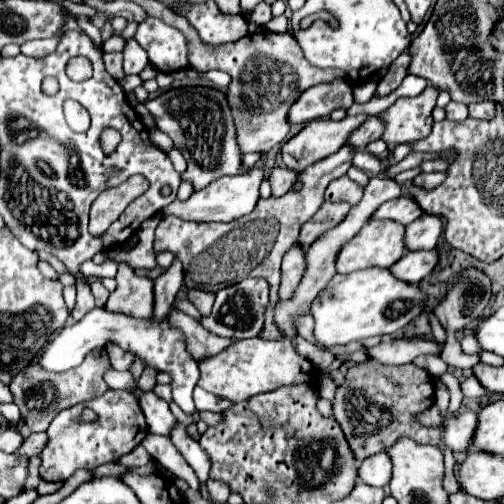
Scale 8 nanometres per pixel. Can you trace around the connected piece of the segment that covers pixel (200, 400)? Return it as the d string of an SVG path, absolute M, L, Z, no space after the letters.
M200 386L194 388L194 404L198 410L210 410L210 412L226 412L228 408L232 408L230 400L218 398L218 396L202 390Z

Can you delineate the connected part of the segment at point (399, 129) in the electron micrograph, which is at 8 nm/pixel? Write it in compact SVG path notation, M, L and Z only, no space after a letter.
M426 86L422 94L414 98L398 98L386 112L380 114L386 124L382 140L388 144L388 150L400 142L412 142L430 134L436 98L438 90L434 86Z

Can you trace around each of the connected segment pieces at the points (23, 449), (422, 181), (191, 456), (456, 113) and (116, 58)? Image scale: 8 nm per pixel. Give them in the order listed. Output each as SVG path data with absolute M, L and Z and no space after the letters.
M36 432L36 434L32 434L30 438L24 440L24 444L20 446L18 454L28 454L28 456L40 454L46 444L48 444L48 434L46 432Z
M422 172L422 174L418 174L418 176L413 179L413 184L430 190L430 188L436 188L444 178L446 178L446 172L430 172L430 174L424 174L424 172Z
M178 424L178 426L176 426L176 430L172 432L172 442L174 442L174 446L180 450L180 454L184 456L184 460L194 468L194 472L198 474L199 480L205 485L206 480L208 480L210 466L212 466L212 460L210 460L208 454L200 448L200 444L186 434L184 424Z
M448 102L448 106L446 106L444 110L446 110L446 118L448 118L448 120L462 122L462 120L468 118L468 106L466 106L466 104L460 104L460 102Z
M104 54L104 64L108 74L114 80L122 80L124 78L124 70L122 70L122 54Z

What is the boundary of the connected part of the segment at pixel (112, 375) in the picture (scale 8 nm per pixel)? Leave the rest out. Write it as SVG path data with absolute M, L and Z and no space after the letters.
M111 368L104 375L104 381L111 389L130 390L138 401L143 395L143 391L135 387L134 379L130 372L117 371Z

